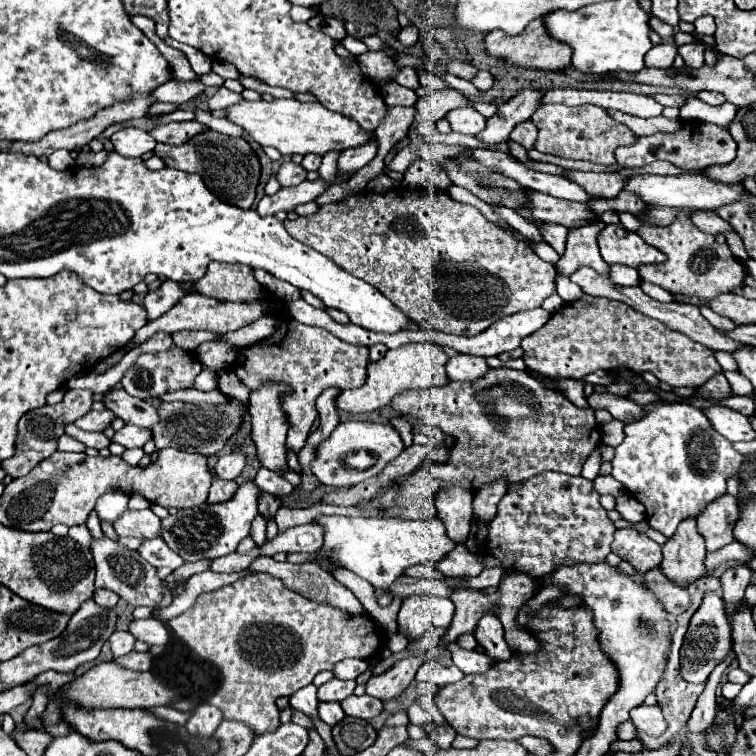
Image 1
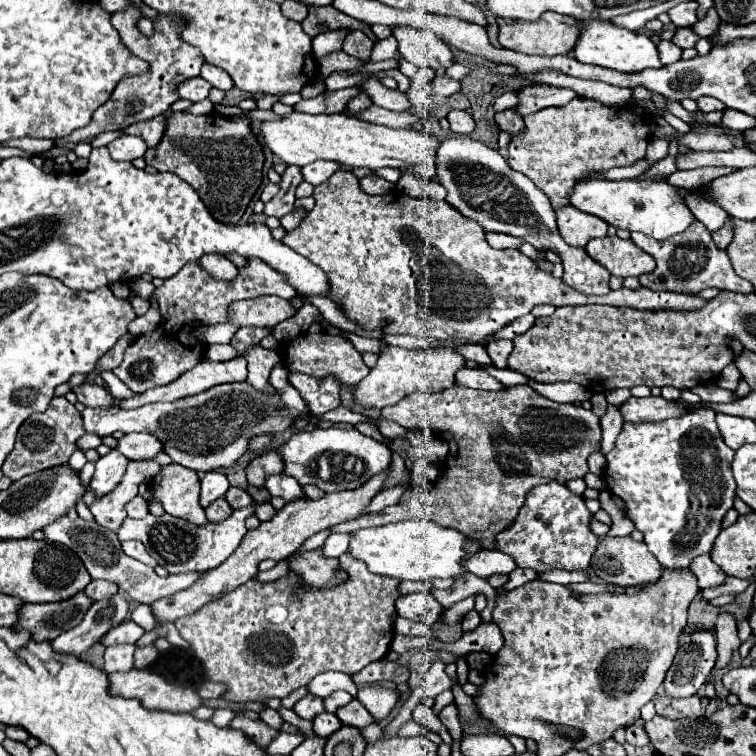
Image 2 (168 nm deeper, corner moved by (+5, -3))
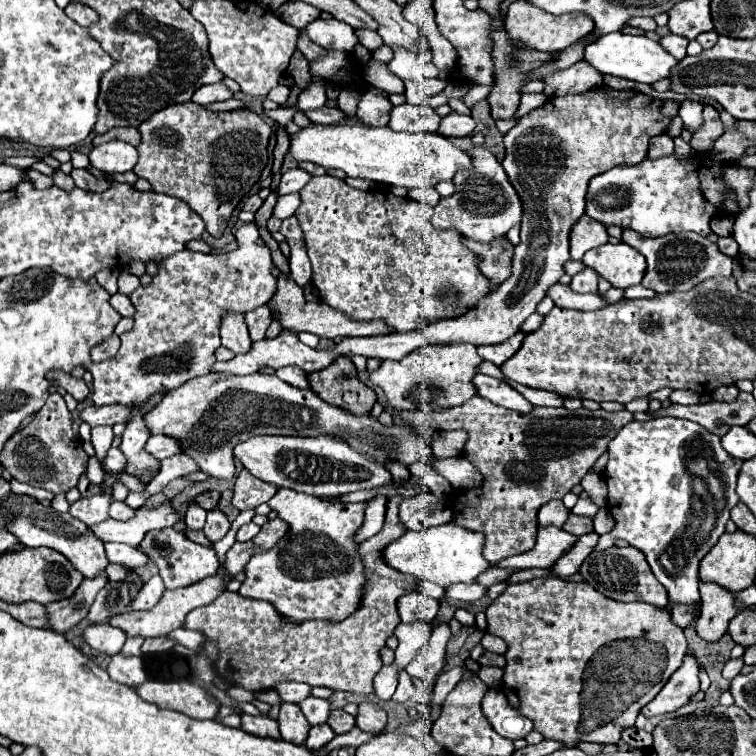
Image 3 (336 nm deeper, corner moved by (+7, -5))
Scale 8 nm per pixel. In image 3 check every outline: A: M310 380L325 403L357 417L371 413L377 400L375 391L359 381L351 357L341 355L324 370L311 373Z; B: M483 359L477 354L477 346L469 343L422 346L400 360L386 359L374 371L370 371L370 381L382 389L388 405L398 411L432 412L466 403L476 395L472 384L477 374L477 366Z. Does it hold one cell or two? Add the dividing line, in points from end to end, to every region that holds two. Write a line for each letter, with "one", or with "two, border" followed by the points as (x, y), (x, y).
A: one
B: one

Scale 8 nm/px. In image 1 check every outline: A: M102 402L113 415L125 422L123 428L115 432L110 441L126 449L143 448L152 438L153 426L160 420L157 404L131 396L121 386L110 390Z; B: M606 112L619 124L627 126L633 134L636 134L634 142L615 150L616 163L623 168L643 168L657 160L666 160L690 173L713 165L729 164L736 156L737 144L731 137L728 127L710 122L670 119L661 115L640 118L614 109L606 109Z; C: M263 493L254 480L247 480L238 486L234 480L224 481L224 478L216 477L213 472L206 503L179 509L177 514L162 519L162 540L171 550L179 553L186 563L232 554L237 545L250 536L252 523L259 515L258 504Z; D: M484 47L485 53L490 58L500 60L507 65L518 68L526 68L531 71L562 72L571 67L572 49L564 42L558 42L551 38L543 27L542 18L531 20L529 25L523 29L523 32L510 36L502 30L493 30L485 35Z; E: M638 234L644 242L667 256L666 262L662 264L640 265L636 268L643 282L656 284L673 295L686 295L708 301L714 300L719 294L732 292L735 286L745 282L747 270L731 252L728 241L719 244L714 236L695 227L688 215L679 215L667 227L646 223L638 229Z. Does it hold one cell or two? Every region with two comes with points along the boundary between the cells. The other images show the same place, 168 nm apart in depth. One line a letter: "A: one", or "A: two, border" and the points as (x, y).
A: two, border (125, 424), (139, 425), (151, 430)
B: two, border (682, 120), (681, 125), (674, 132), (656, 131), (650, 135), (636, 136)
C: two, border (238, 486), (230, 498), (224, 501), (206, 503)
D: one
E: one

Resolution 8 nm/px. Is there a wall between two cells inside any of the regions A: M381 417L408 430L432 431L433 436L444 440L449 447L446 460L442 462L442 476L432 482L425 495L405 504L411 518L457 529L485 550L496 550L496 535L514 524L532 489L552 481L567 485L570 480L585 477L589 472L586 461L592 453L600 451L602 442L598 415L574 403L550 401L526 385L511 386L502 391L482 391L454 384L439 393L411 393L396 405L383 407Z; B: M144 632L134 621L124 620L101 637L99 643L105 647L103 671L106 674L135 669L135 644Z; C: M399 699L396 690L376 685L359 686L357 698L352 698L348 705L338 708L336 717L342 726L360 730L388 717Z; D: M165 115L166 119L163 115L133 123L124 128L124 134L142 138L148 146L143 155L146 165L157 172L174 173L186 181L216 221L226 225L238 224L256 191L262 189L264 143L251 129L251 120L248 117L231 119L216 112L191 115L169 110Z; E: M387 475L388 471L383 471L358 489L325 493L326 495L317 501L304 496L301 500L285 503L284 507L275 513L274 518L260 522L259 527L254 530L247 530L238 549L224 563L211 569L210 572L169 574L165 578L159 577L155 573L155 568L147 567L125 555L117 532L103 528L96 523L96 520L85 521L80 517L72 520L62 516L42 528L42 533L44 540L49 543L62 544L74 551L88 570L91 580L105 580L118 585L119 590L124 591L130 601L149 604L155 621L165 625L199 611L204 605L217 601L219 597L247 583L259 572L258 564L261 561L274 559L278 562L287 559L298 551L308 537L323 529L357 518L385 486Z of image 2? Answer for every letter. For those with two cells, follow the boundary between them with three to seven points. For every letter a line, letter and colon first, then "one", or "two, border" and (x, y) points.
A: one
B: two, border (134, 644), (118, 643), (105, 648)
C: two, border (357, 697), (357, 700), (367, 710), (373, 721)
D: two, border (165, 119), (165, 129), (161, 138), (153, 147), (148, 148)
E: two, border (202, 572), (188, 587), (162, 596), (149, 604)

